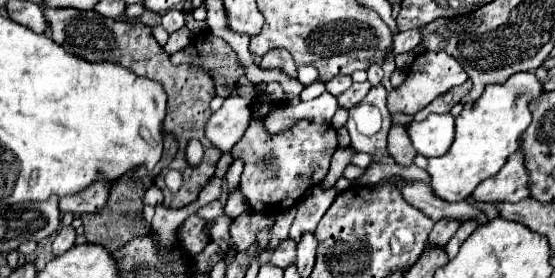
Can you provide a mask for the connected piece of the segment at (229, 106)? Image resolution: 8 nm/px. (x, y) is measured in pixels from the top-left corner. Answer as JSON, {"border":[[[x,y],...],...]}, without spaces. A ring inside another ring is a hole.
{"border":[[[238,95],[226,97],[224,105],[212,113],[206,135],[216,147],[220,147],[224,153],[230,151],[246,133],[252,119],[252,101],[242,99]]]}

